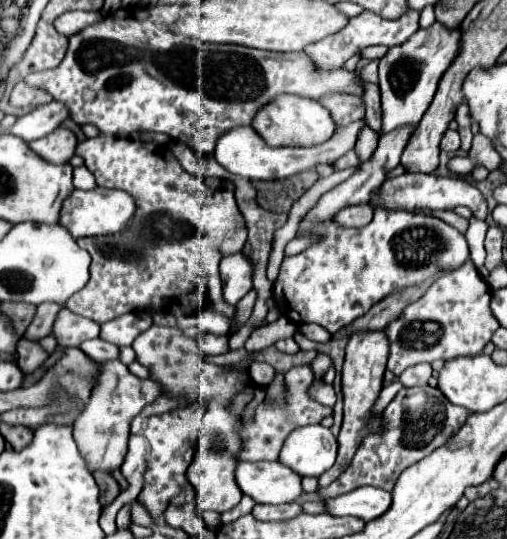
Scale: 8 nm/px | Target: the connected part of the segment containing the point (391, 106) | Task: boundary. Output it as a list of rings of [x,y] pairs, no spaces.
[[[440,23],[430,25],[428,29],[416,31],[406,43],[394,45],[388,53],[380,59],[378,75],[380,75],[380,91],[382,91],[382,127],[380,135],[394,131],[398,127],[412,127],[416,129],[424,111],[428,109],[436,85],[442,73],[452,63],[458,51],[460,31],[448,31]]]

